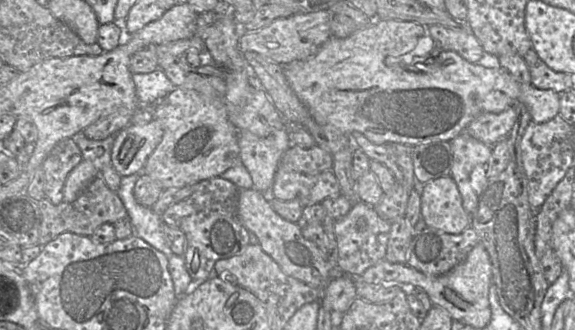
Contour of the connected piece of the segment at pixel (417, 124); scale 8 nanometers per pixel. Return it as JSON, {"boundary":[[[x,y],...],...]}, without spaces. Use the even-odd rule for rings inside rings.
{"boundary":[[[372,20],[373,24],[356,31],[347,38],[340,39],[330,37],[312,56],[304,60],[294,61],[285,66],[284,74],[300,101],[307,107],[313,119],[322,126],[331,127],[343,134],[360,133],[365,138],[375,144],[396,143],[406,146],[417,146],[433,142],[451,142],[460,136],[469,124],[480,114],[483,113],[501,113],[516,104],[524,105],[533,122],[545,123],[559,116],[559,95],[552,90],[542,90],[531,84],[525,84],[512,76],[504,68],[486,67],[480,63],[471,64],[460,57],[453,51],[443,51],[435,43],[434,39],[428,32],[430,26],[422,26],[415,22],[398,21],[398,20]],[[406,65],[418,67],[418,72],[408,72],[402,69]]]}

